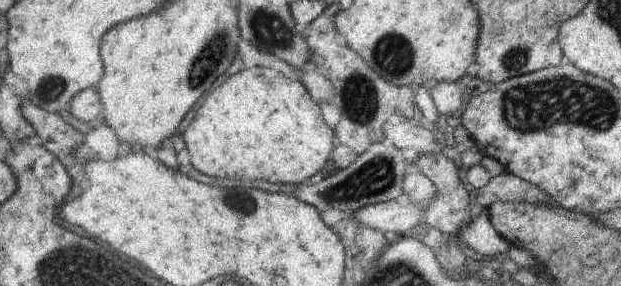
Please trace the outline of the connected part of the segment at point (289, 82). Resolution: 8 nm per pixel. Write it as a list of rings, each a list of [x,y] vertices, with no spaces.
[[[256,66],[236,73],[205,99],[183,133],[191,165],[218,179],[264,179],[304,184],[332,159],[335,130],[322,115],[310,90],[272,68]]]

